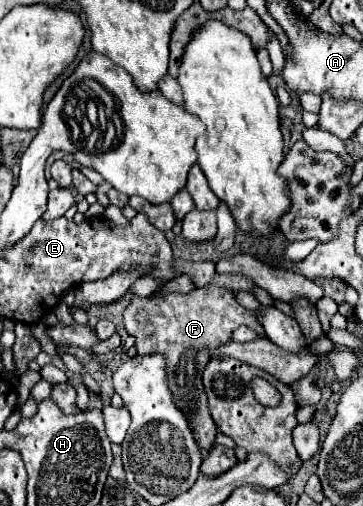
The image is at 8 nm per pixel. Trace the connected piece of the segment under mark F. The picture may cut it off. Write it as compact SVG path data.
M203 286L203 288L195 288L189 294L161 294L155 298L133 298L131 304L125 308L123 312L123 320L125 320L125 330L135 336L135 346L137 346L137 354L139 356L147 356L147 354L161 354L167 362L165 370L167 370L167 382L169 382L169 390L173 394L173 402L175 406L187 416L189 426L193 430L193 436L201 448L201 452L209 452L211 446L215 444L215 434L217 434L217 426L213 422L213 418L209 416L209 408L207 408L207 394L203 390L203 382L201 382L201 374L203 368L209 362L209 350L217 348L219 344L227 342L231 332L237 326L249 326L259 338L265 338L263 326L257 320L257 316L249 310L245 310L237 300L235 294L229 290L219 290L217 286Z

